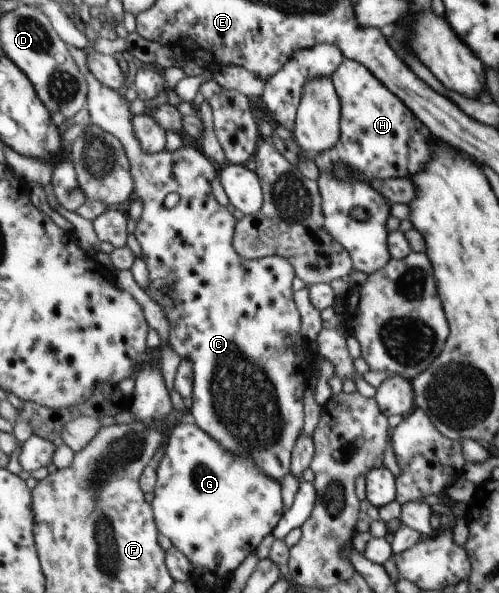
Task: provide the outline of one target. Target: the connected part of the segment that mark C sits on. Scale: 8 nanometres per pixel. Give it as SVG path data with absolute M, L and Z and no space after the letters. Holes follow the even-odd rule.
M75 46L71 52L90 82L87 108L92 123L119 137L131 158L132 175L136 181L134 199L140 199L143 204L134 234L148 267L148 289L145 292L162 307L168 319L172 349L180 359L192 363L193 392L188 404L191 422L224 445L224 449L248 455L266 477L280 481L290 469L290 453L300 437L304 419L302 397L308 379L314 375L314 362L308 359L311 348L302 335L302 315L296 310L292 298L295 267L282 256L244 258L234 245L234 215L210 193L208 181L216 177L210 159L192 149L188 140L176 151L164 149L158 153L146 153L136 139L132 102L125 98L125 94L104 85L90 71L90 53ZM170 193L178 193L180 197L171 209L164 205L164 199Z

